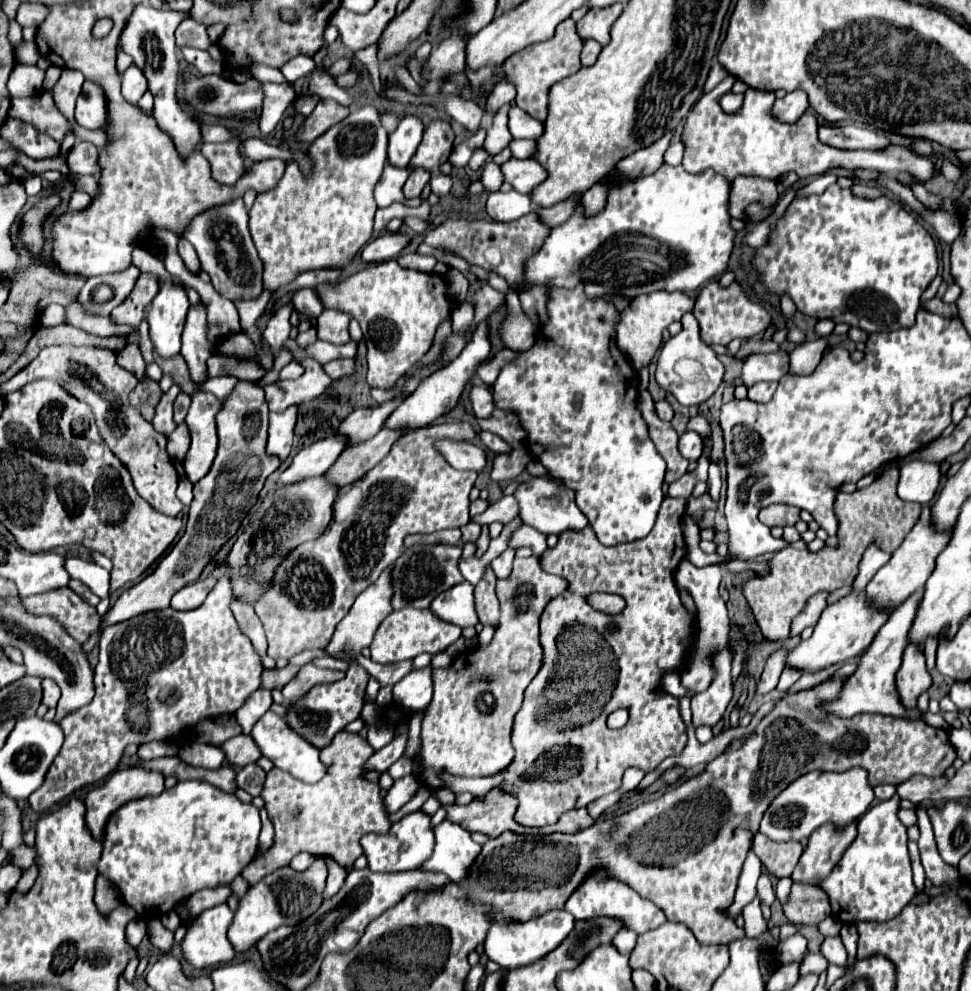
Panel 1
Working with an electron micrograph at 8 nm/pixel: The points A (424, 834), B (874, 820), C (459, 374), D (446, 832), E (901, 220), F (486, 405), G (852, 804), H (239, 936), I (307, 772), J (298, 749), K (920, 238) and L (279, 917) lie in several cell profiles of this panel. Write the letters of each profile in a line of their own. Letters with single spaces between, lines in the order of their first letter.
A
B
C
D
E K
F
G
H L
I J

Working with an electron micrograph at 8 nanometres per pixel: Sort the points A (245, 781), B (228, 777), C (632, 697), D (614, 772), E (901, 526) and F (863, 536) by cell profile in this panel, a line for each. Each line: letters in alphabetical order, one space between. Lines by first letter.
A
B
C D
E F

